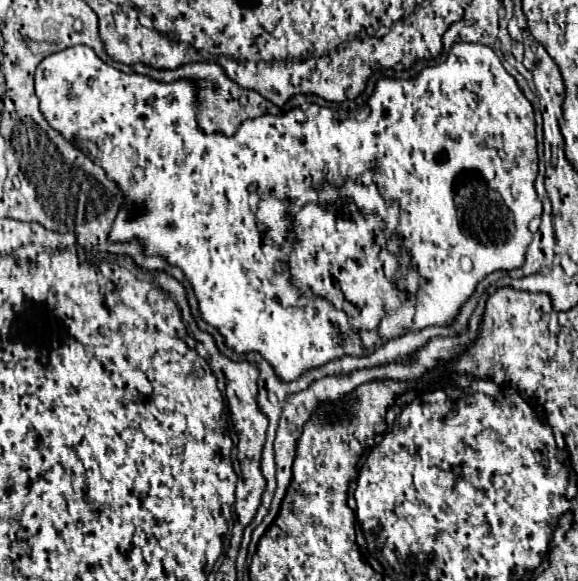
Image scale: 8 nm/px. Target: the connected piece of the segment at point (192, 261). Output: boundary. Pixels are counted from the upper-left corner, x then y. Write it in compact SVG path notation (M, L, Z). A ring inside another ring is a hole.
M462 42L462 44L454 44L454 46L452 46L452 50L450 50L450 54L448 54L448 58L446 58L446 60L444 60L444 62L440 62L440 64L434 64L434 66L428 66L428 68L424 68L424 70L422 70L422 72L420 72L420 74L418 74L418 76L416 76L416 78L414 78L414 80L390 80L390 78L380 78L380 80L378 80L378 82L376 82L376 90L374 90L374 94L372 94L372 96L370 96L370 100L368 100L368 103L365 103L365 104L364 104L364 105L363 105L363 106L360 106L360 107L357 107L357 108L353 108L353 109L349 109L349 110L347 110L347 111L344 111L344 110L336 110L336 108L332 108L332 107L331 107L331 108L330 108L330 107L329 107L329 108L328 108L328 107L322 107L322 106L319 106L319 105L317 105L317 104L310 104L310 106L308 106L308 108L306 108L306 110L302 110L302 108L298 108L298 110L292 110L292 112L288 112L288 114L280 114L280 116L272 116L272 114L264 114L264 116L260 116L260 118L254 118L254 120L246 120L246 122L244 122L244 124L242 124L242 126L240 126L240 128L238 128L238 132L236 132L236 136L232 136L232 138L226 138L226 136L222 136L222 134L212 134L212 136L208 136L208 134L202 134L202 132L200 132L200 130L198 130L198 124L196 124L196 114L195 114L195 110L194 110L194 109L193 109L193 108L192 108L192 98L191 98L191 95L194 95L194 96L196 96L196 108L198 108L198 92L200 92L200 86L198 86L198 82L196 82L196 80L194 80L194 82L193 82L193 81L190 81L190 80L184 80L184 78L182 78L182 80L176 80L176 82L170 82L170 84L166 84L166 82L158 82L158 80L154 80L154 78L150 78L150 76L142 76L142 74L136 74L136 72L132 72L132 74L126 74L126 72L122 72L122 70L118 70L118 68L112 68L112 66L110 66L110 64L106 64L106 62L102 62L102 60L100 60L100 58L98 58L98 56L96 56L96 54L94 54L94 50L92 50L92 48L88 48L88 46L84 46L84 44L80 44L80 46L72 46L72 48L68 48L68 50L60 50L60 52L54 52L54 54L50 54L50 56L48 56L48 58L44 58L44 60L42 60L42 62L40 62L40 64L38 64L38 68L36 68L36 96L38 96L38 100L40 100L40 110L42 110L42 114L44 114L44 116L46 116L46 120L48 120L48 124L50 124L50 126L52 126L52 128L54 128L54 130L56 130L56 132L60 132L60 134L62 134L62 136L64 136L64 138L66 138L66 140L68 140L68 142L72 142L72 144L74 144L74 146L78 146L78 148L80 148L80 150L84 150L84 152L86 152L86 154L88 154L88 156L90 156L90 158L92 158L92 160L94 160L94 162L96 162L96 164L100 164L100 166L102 166L102 168L104 168L104 170L106 170L106 174L108 174L108 176L110 176L110 178L112 178L112 180L114 180L114 182L118 182L118 186L120 186L120 188L122 188L122 190L124 190L124 194L126 194L126 204L124 204L124 206L122 206L122 210L120 210L120 212L118 212L118 216L116 216L116 220L114 220L114 226L112 226L112 232L110 232L110 240L112 240L112 242L126 242L126 240L132 240L132 238L140 238L140 242L142 242L142 244L144 244L144 252L146 252L146 254L148 254L148 256L152 256L152 254L160 254L160 256L164 256L164 258L166 258L166 260L168 260L168 262L170 262L170 264L174 264L174 266L180 266L180 268L182 268L182 270L184 270L184 274L186 274L186 278L188 278L188 280L190 280L190 284L192 284L192 288L194 288L194 294L196 294L196 298L198 298L198 304L200 304L200 314L202 314L202 318L204 318L204 320L206 320L206 322L208 322L208 324L210 324L210 326L216 326L216 330L218 330L218 332L220 332L220 334L222 334L222 336L224 336L224 338L226 338L226 344L228 344L228 346L230 346L230 348L234 348L234 350L236 350L236 352L240 352L240 354L244 354L244 352L260 352L260 354L262 354L262 356L264 356L264 358L266 358L266 360L268 360L268 362L270 362L270 364L272 364L272 366L274 366L274 370L276 370L276 374L278 374L278 376L280 376L280 378L282 378L282 380L284 380L284 382L290 382L290 380L296 380L296 378L298 378L298 376L300 376L300 374L302 374L302 372L306 372L306 370L310 370L310 368L316 368L316 366L322 366L322 364L326 364L326 362L330 362L330 360L334 360L334 358L338 358L338 356L342 356L342 354L348 354L348 346L365 346L365 347L366 347L366 348L367 348L367 349L368 349L368 350L369 350L369 353L371 353L371 352L372 352L372 351L373 351L373 350L374 350L374 348L375 348L375 347L376 347L376 346L377 346L377 343L378 343L378 342L379 342L379 338L380 338L380 337L379 337L379 336L378 336L378 332L372 332L372 337L373 337L373 338L371 338L371 339L368 339L368 338L364 338L364 339L363 339L363 344L362 344L362 338L360 338L360 334L349 334L349 330L350 330L350 329L349 329L349 327L350 327L350 326L349 326L349 325L348 325L348 323L349 323L349 321L348 321L348 315L347 315L347 314L346 314L346 313L345 313L345 312L344 312L344 311L342 311L342 310L336 310L336 309L329 309L329 311L328 311L328 300L330 300L330 302L334 302L334 306L336 306L336 308L344 308L344 310L346 310L346 312L348 312L348 314L350 314L350 324L352 324L352 328L356 328L356 330L360 330L360 332L370 332L370 330L376 330L376 326L378 326L378 320L380 320L380 316L382 316L382 312L384 312L384 310L388 310L388 308L396 308L396 306L398 306L398 304L400 304L400 302L402 302L402 300L404 300L404 294L402 294L402 292L398 292L398 290L396 290L396 288L392 288L392 282L393 282L393 283L394 283L394 285L395 285L395 286L396 286L396 287L398 287L398 288L400 288L400 289L402 289L402 290L404 290L404 291L406 291L406 292L410 292L410 296L409 296L409 298L410 298L410 300L414 300L414 305L415 305L415 297L416 297L416 314L424 314L424 322L432 322L432 326L446 326L446 324L450 324L450 322L452 322L452 320L454 320L454 318L456 318L456 314L458 314L458 310L460 310L460 306L462 306L462 304L464 304L464 302L466 302L466 300L468 300L468 298L470 298L470 296L472 296L472 294L474 294L474 290L476 290L476 284L478 284L478 282L480 282L480 280L482 280L482 278L484 278L484 276L486 276L486 274L490 274L490 272L496 272L496 270L514 270L514 268L520 268L520 266L522 266L522 264L524 264L524 254L526 254L526 248L528 248L528 244L530 244L530 242L532 242L532 238L534 238L534 234L536 234L536 232L538 232L538 226L540 226L540 218L542 218L542 202L540 202L540 200L538 200L538 196L537 196L537 193L536 193L536 190L534 190L534 180L536 180L536 174L538 174L538 154L536 154L536 134L534 134L534 110L532 110L532 104L530 104L530 102L528 102L528 100L526 100L526 96L524 96L524 94L522 94L522 90L520 90L520 88L518 88L518 84L516 84L516 80L514 80L514 78L512 78L512 76L510 76L510 74L508 74L508 72L506 72L506 70L504 70L504 66L502 66L502 64L500 64L500 60L498 60L498 56L496 56L496 54L494 54L494 50L492 50L492 48L488 48L488 46L484 46L484 44L464 44L464 42ZM364 170L366 170L366 172L370 172L370 174L372 174L372 180L374 180L374 184L372 184L372 186L358 186L358 184L362 184L362 178L364 178ZM313 188L317 188L317 189L316 189L316 190L317 190L317 191L318 191L318 193L317 193L317 196L316 196L316 201L318 201L318 202L320 202L320 204L331 204L331 203L339 203L339 202L340 202L340 200L339 200L339 197L340 197L340 195L339 195L339 193L343 193L343 194L345 194L345 196L346 196L346 198L347 198L347 199L348 199L348 202L350 202L350 204L352 204L352 206L354 206L354 208L356 208L356 214L354 214L354 218L350 218L350 216L344 216L344 214L342 214L342 212L338 212L338 211L337 211L337 212L330 212L330 210L326 210L326 208L322 208L322 206L316 206L316 204L308 204L308 206L304 206L304 210L300 210L300 212L296 212L296 214L294 214L294 220L298 220L298 228L296 228L296 230L290 230L290 232L292 232L292 234L296 234L296 238L298 238L298 240L296 240L296 244L294 244L294 250L292 250L292 242L284 242L284 244L280 244L280 246L278 246L278 250L274 250L274 242L272 242L272 240L270 240L270 238L268 238L268 236L264 236L264 228L266 228L266 226L264 226L264 224L262 224L262 222L260 222L260 220L258 220L258 216L256 216L256 210L258 210L258 200L260 200L260 198L262 198L262 196L264 196L264 194L270 194L270 196L272 196L272 198L274 198L274 200L288 200L288 208L286 208L286 210L290 210L290 208L292 208L292 206L294 206L294 204L296 204L296 202L300 202L300 204L304 204L304 202L312 202L312 196L313 196ZM288 250L292 250L292 254L290 254L290 274L292 274L292 284L296 284L296 286L298 286L298 288L300 288L300 290L302 290L302 292L304 292L304 296L318 296L318 294L320 294L320 296L326 296L326 298L328 298L328 300L326 300L326 298L312 298L312 304L310 304L310 306L308 306L308 308L306 308L306 306L288 306L288 308L282 308L282 304L280 304L280 298L278 298L278 296L274 296L274 294L270 294L270 288L272 288L272 278L274 278L274 276L276 276L276 274L282 274L282 272L284 272L284 268L286 268L286 264L288 264Z

